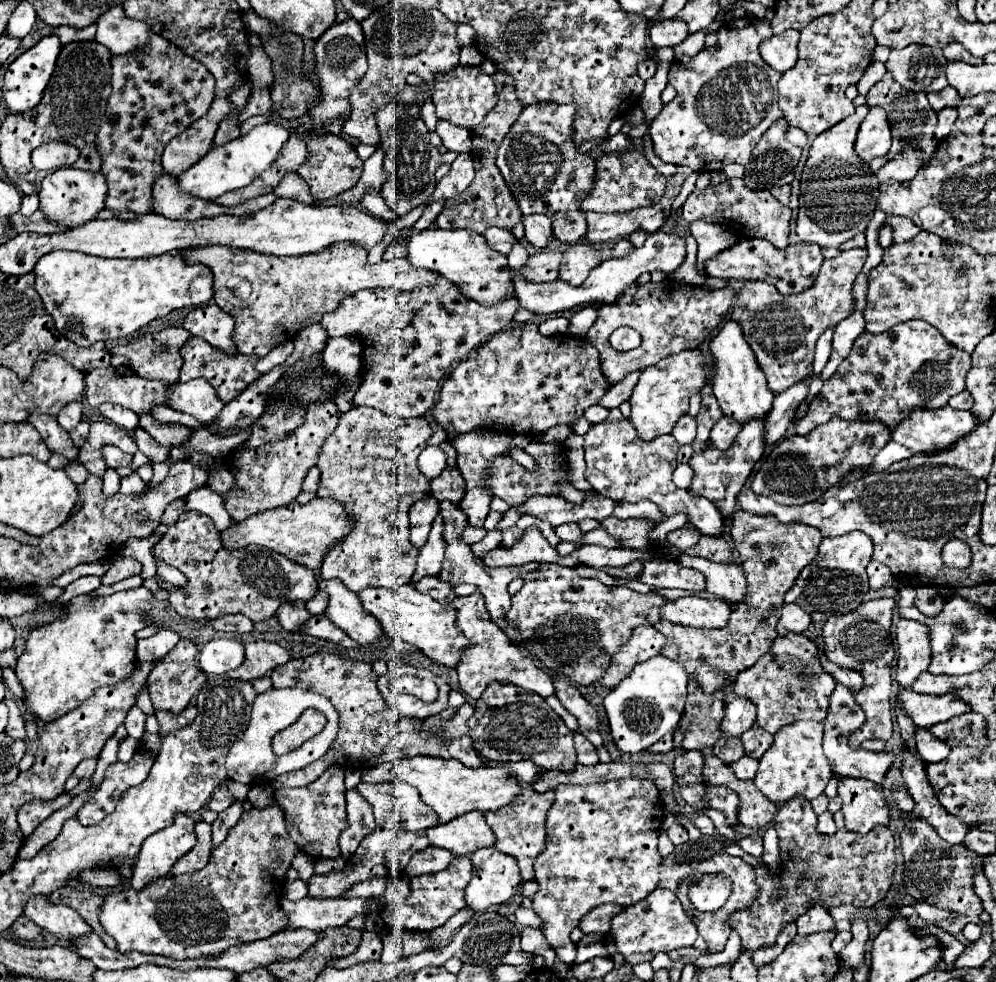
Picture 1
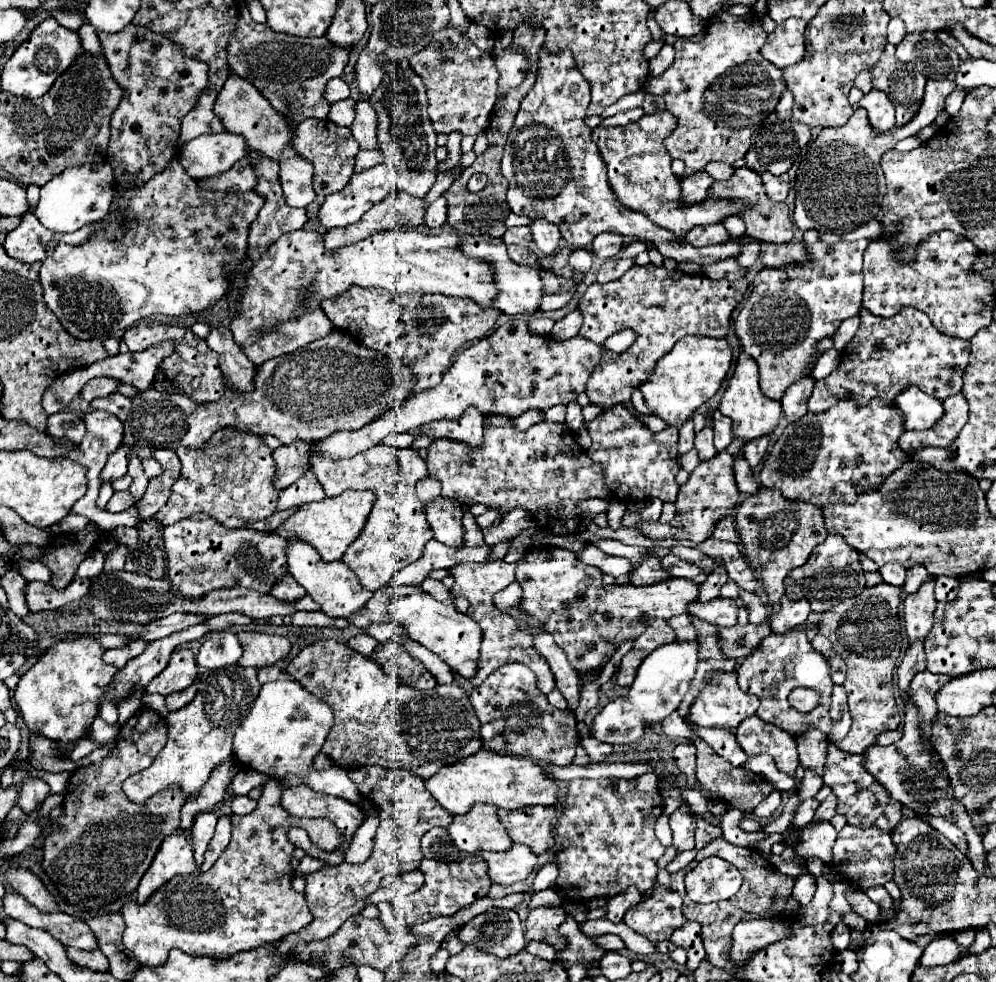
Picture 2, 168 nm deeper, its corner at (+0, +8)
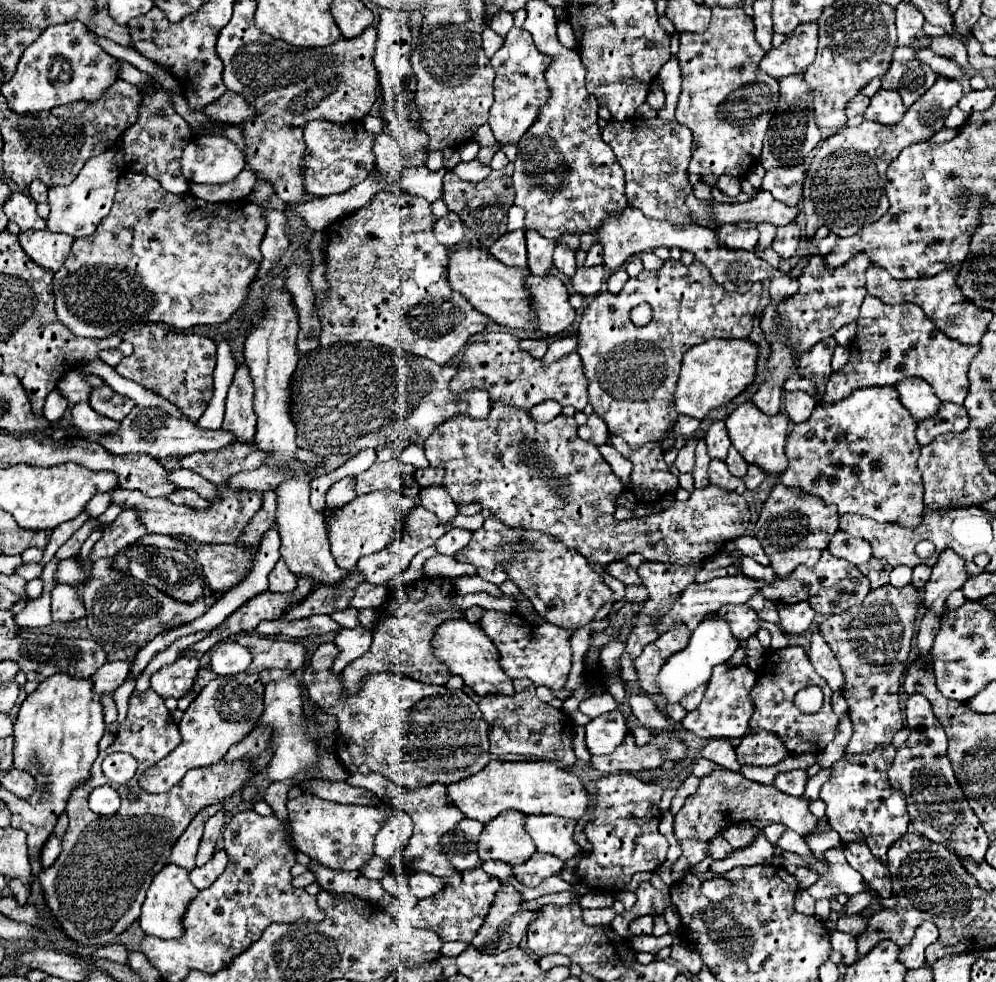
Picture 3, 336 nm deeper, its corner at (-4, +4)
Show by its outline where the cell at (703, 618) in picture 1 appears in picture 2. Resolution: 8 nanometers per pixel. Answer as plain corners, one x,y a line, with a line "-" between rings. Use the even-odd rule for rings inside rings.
716,598
712,602
692,602
688,606
688,612
694,614
696,618
702,618
710,624
716,626
734,626
738,624
738,606
734,600
726,598

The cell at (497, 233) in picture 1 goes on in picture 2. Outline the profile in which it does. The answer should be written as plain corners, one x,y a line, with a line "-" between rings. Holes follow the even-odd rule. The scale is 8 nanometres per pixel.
514,226
514,228
508,228
506,234
502,236
502,240
506,244
516,244
516,246
530,246
532,242
532,232
528,226

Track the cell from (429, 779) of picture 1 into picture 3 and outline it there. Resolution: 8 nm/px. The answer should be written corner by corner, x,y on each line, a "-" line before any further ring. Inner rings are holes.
490,760
484,770
460,782
448,784
450,800
464,812
466,818
488,822
504,810
518,810
524,814
554,814
578,820
588,808
588,794
582,782
568,770
552,762
502,762

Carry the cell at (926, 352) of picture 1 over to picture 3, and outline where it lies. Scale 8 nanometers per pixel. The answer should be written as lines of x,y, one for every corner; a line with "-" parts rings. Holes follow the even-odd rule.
866,296
860,308
858,330
848,346
848,364
834,372
826,384
822,402
838,402
858,388
896,386
904,378
924,378
942,402
964,404
968,392
968,364
980,346
960,344
940,332
916,304
888,306
874,296

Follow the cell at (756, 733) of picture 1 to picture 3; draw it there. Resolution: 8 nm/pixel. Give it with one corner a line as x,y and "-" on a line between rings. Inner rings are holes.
750,730
740,744
736,746
740,764
756,764
756,766
774,766
782,762
790,752
784,742
766,730

